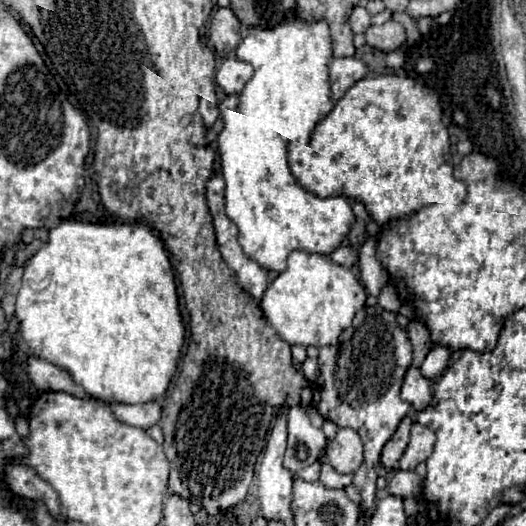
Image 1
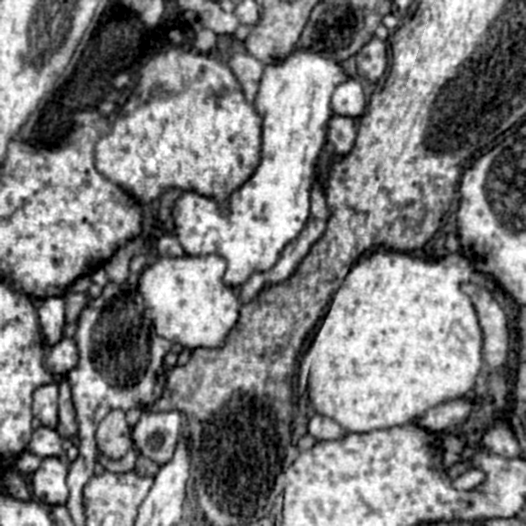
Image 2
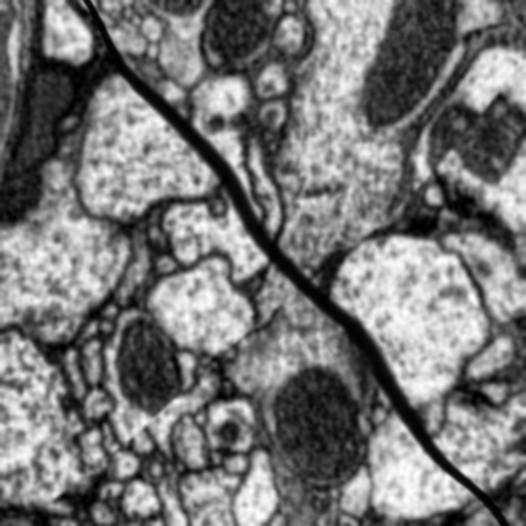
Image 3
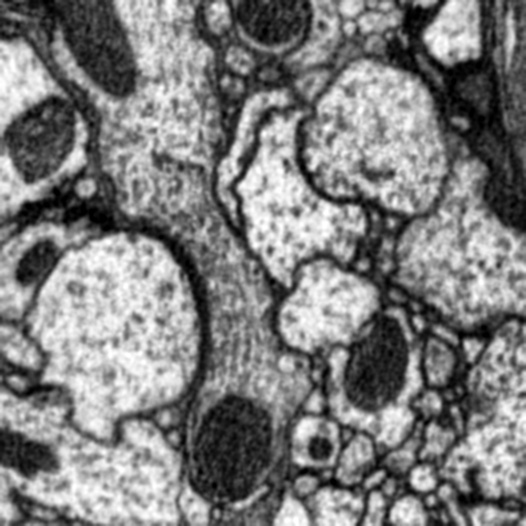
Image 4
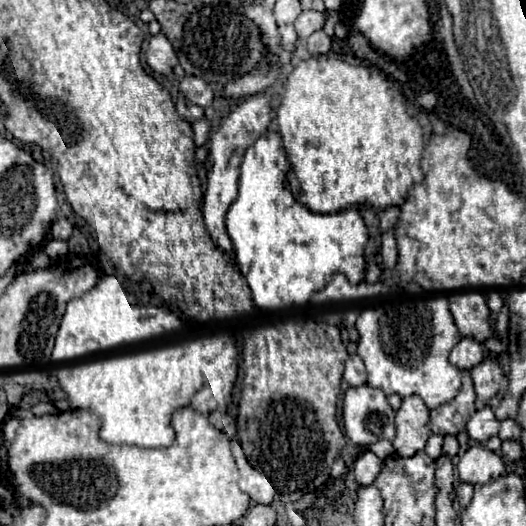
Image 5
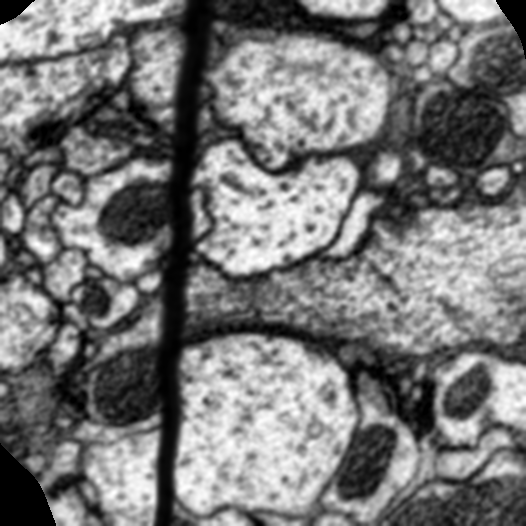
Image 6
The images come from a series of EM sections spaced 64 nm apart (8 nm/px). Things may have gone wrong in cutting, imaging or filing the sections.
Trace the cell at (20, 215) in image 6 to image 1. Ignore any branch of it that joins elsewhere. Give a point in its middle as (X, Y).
(407, 484)

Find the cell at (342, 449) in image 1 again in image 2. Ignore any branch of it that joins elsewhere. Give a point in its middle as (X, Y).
(113, 437)

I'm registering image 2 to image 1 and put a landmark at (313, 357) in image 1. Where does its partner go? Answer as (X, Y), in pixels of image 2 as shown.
(173, 353)

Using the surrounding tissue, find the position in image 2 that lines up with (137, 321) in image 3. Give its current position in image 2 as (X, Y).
(123, 293)

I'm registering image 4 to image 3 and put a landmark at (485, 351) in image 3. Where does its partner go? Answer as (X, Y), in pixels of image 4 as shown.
(30, 346)

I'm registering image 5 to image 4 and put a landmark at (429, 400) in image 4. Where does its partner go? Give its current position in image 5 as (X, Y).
(466, 348)

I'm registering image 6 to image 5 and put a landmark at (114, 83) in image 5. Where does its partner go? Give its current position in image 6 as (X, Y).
(505, 236)

